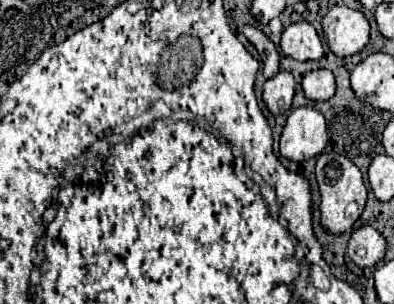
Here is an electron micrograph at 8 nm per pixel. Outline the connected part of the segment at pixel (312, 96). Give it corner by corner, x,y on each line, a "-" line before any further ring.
326,68
312,70
312,72
308,72
304,76
302,90
304,90
304,96
308,100
328,100
336,90
334,74
330,70
326,70

